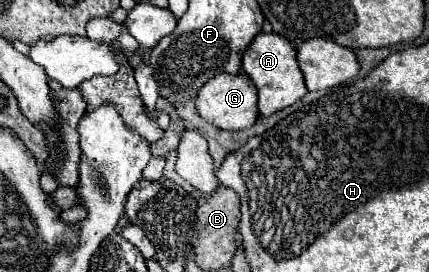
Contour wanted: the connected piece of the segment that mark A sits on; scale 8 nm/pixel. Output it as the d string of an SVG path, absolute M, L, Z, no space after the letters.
M257 34L249 48L243 54L241 72L251 78L251 82L257 88L257 108L261 116L271 116L297 100L301 100L307 94L307 88L303 84L303 74L295 60L295 46L287 38L281 38L279 34Z

